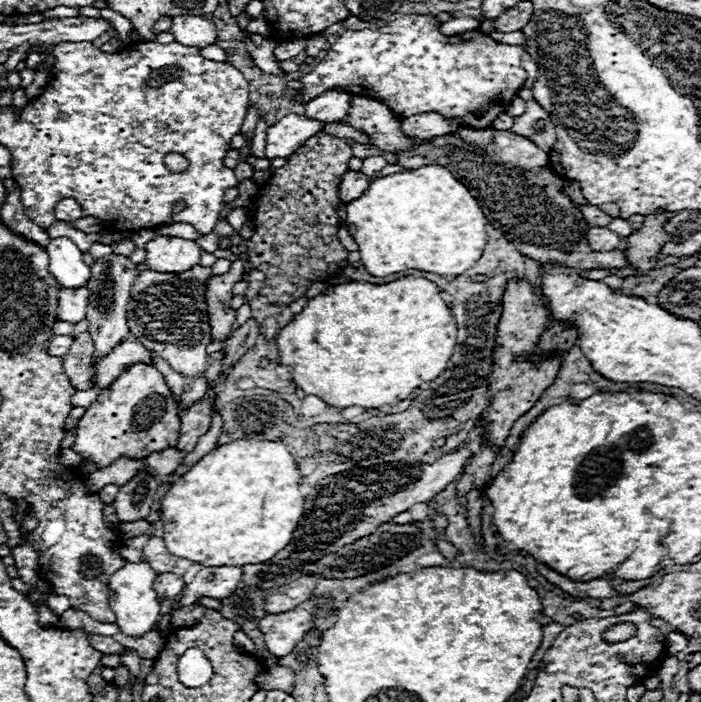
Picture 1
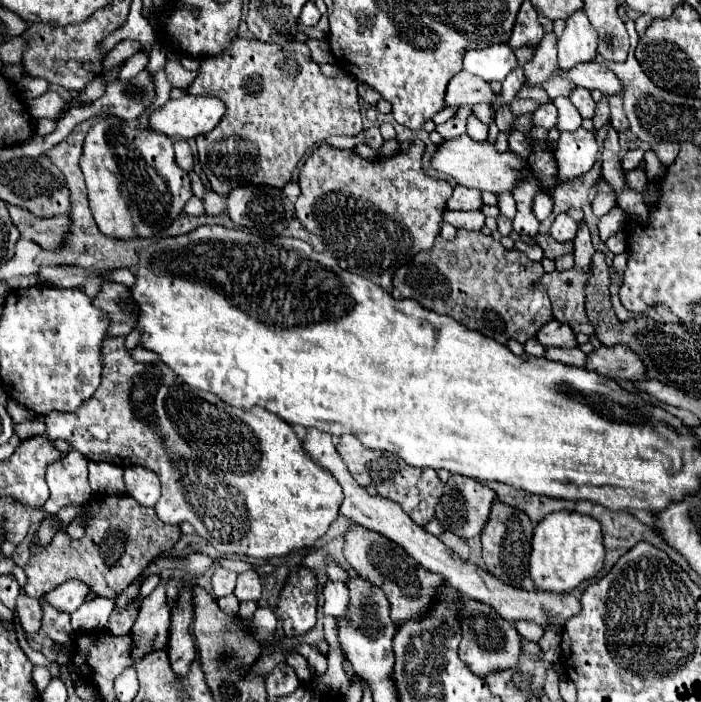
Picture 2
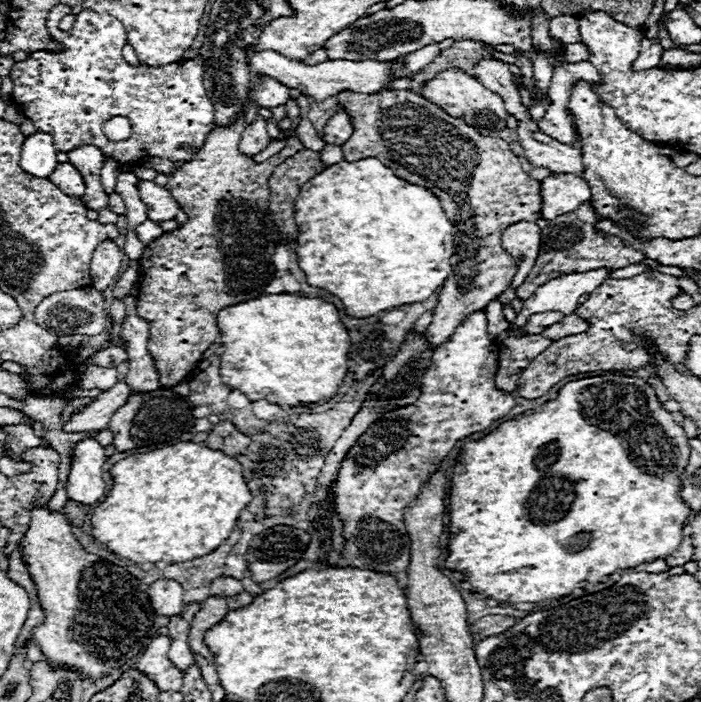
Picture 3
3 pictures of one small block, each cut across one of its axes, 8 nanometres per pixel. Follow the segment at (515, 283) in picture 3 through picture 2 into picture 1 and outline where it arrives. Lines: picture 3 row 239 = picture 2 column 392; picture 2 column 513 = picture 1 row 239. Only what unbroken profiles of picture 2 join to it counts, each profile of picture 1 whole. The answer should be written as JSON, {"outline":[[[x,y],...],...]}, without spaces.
{"outline":[[[590,228],[586,234],[586,240],[590,248],[598,248],[602,252],[610,248],[618,248],[622,244],[622,238],[616,232],[610,232],[608,228]]]}

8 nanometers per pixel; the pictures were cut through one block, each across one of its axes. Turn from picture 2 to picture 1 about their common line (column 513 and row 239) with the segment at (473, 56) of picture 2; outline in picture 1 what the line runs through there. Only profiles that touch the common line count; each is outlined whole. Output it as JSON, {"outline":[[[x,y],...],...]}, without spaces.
{"outline":[[[52,238],[48,242],[50,274],[62,288],[78,288],[90,280],[90,266],[82,262],[82,252],[70,238]]]}

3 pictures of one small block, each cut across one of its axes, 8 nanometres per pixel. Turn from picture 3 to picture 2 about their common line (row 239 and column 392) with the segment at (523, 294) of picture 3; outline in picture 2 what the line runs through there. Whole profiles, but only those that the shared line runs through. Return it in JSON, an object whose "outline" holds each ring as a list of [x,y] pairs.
{"outline":[[[354,526],[354,530],[346,534],[344,556],[360,576],[386,592],[392,608],[390,616],[396,624],[402,624],[410,618],[420,618],[426,612],[426,606],[430,606],[430,602],[436,598],[436,590],[440,588],[440,584],[444,582],[440,574],[434,574],[414,562],[414,558],[404,548],[396,546],[382,534],[370,532],[362,526]]]}

